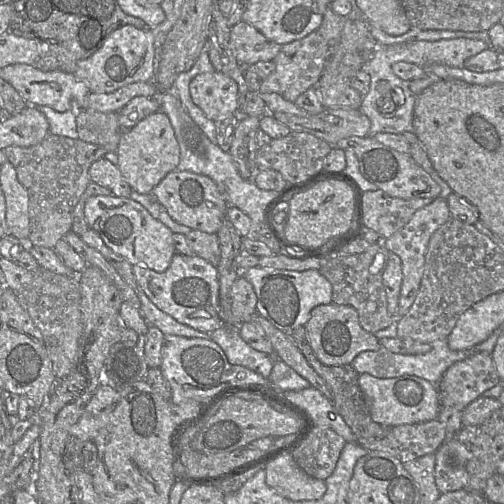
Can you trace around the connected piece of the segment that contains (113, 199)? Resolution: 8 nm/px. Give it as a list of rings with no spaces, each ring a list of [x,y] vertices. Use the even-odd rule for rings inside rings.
[[[113,195],[91,196],[85,203],[84,214],[89,228],[94,230],[114,253],[126,259],[131,265],[140,265],[155,272],[164,272],[177,253],[173,242],[173,232],[162,222],[153,218],[141,204],[130,198]]]

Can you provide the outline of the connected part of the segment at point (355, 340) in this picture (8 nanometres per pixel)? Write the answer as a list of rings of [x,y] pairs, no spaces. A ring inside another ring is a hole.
[[[333,302],[318,305],[311,310],[304,327],[313,353],[326,366],[349,365],[359,353],[377,351],[381,347],[379,339],[360,326],[357,311],[348,305]]]

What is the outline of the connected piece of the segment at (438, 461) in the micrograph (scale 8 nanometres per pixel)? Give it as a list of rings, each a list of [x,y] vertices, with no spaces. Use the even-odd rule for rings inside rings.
[[[449,436],[435,451],[435,483],[441,493],[467,489],[467,464],[471,459],[469,444]]]

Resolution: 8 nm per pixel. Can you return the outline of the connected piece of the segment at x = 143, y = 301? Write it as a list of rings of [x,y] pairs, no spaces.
[[[138,285],[137,297],[140,301],[140,312],[149,325],[157,327],[164,335],[183,336],[186,338],[211,339],[206,332],[200,332],[175,320],[160,310]]]

